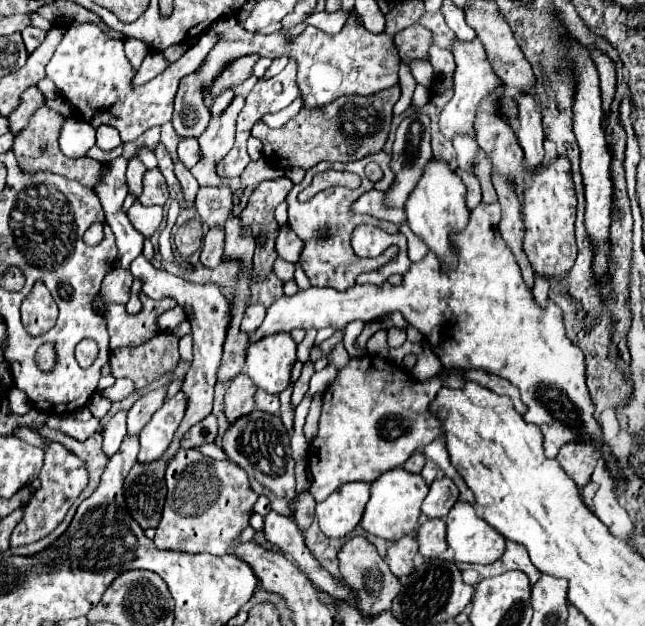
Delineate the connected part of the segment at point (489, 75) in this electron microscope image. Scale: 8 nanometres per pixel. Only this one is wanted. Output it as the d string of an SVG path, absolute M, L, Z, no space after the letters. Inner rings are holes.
M454 39L452 41L452 53L454 53L454 59L456 59L454 95L452 95L452 99L448 101L448 105L444 107L444 111L440 115L440 131L448 139L452 139L458 133L474 137L474 113L478 109L480 99L490 95L490 91L502 91L502 83L496 77L496 73L492 71L480 39L472 39L472 41Z

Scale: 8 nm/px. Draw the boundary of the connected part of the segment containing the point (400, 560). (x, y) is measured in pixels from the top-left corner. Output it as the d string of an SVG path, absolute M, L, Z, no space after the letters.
M404 535L398 541L392 541L388 545L388 553L386 553L386 561L390 565L390 571L396 577L410 575L410 571L414 569L412 559L414 559L416 553L418 553L418 543L416 543L414 537Z

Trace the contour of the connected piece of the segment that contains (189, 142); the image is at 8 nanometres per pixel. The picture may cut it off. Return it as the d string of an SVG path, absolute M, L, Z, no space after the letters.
M180 139L180 143L178 143L178 159L188 169L192 169L200 161L200 157L202 157L202 153L200 153L200 147L198 147L196 139Z

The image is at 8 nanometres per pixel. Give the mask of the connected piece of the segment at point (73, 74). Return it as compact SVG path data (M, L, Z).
M94 23L70 25L64 31L60 45L54 51L54 57L46 65L46 77L54 81L60 95L74 105L76 117L84 119L94 129L98 129L100 125L110 125L118 129L122 143L128 143L128 141L136 141L138 135L142 135L150 127L164 125L170 121L180 79L190 75L200 65L200 61L210 53L210 49L218 43L218 39L220 37L212 29L206 29L200 41L192 45L164 73L136 87L132 83L136 71L130 67L130 61L124 55L122 39L108 37Z

